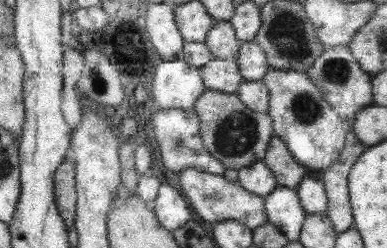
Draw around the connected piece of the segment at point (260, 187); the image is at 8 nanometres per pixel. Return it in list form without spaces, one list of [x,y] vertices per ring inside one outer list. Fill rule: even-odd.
[[[263,161],[239,169],[238,173],[238,183],[246,191],[253,192],[254,195],[261,196],[264,199],[278,188],[277,178],[273,174],[273,170]]]

